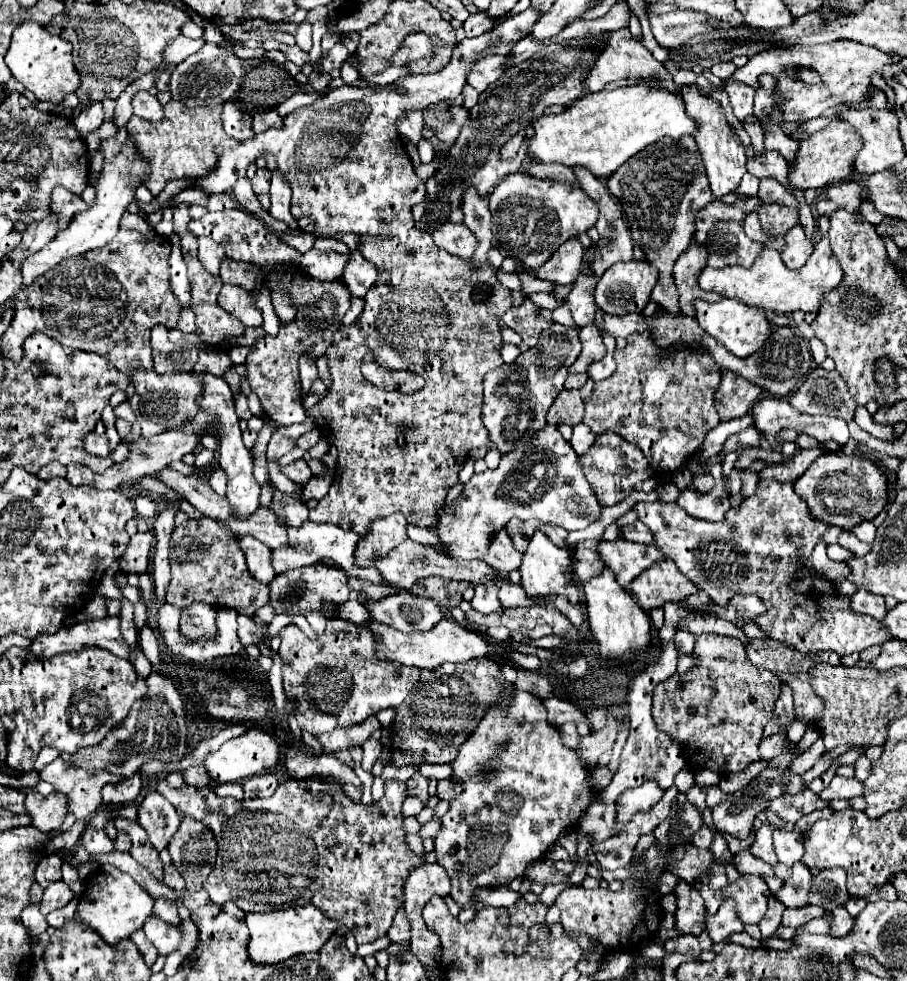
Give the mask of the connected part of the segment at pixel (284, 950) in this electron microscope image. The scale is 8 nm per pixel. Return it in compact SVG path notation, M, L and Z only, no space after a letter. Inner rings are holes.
M298 906L288 910L272 910L272 912L250 912L246 914L246 926L250 930L248 952L254 962L262 964L278 964L292 956L318 952L330 936L336 932L336 924L326 918L316 906Z

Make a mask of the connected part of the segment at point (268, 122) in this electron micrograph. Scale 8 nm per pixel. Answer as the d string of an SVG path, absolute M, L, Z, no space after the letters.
M264 110L264 112L256 112L254 114L254 132L262 134L270 128L278 128L282 126L282 116L276 110Z

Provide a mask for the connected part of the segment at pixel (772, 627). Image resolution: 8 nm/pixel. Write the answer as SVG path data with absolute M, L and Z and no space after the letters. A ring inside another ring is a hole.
M760 480L758 492L742 502L740 508L728 510L722 522L702 522L690 518L676 502L662 504L638 502L634 510L652 532L662 554L678 566L678 570L704 590L712 602L726 606L734 592L758 594L768 612L758 616L756 624L774 640L790 642L804 654L832 650L838 656L862 652L868 646L882 644L890 634L878 620L850 610L848 596L836 592L834 582L798 568L796 562L808 558L828 528L824 522L810 518L806 502L792 490L792 482Z

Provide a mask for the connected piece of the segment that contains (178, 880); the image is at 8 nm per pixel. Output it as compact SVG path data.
M170 864L170 866L166 866L164 870L166 870L164 882L166 882L172 890L176 890L178 894L186 894L186 882L184 882L184 878L180 876L180 872L176 870L176 866Z

